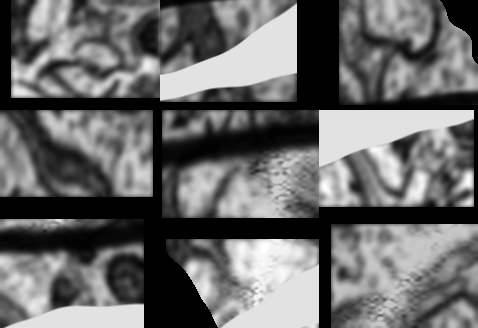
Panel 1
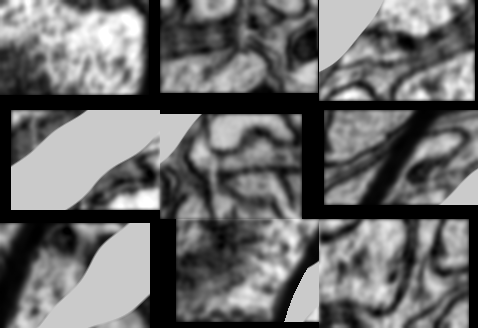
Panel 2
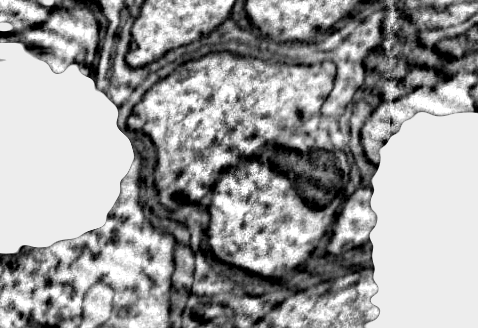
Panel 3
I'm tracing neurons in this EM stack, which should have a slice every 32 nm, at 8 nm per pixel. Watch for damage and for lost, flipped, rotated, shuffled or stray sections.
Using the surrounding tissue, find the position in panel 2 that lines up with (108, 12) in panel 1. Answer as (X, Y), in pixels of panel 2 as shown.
(262, 33)

